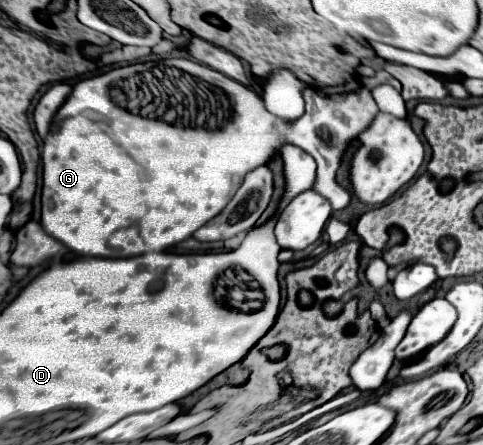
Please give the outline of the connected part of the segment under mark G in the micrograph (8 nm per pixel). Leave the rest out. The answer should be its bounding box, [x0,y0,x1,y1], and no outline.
[40,58,376,258]

